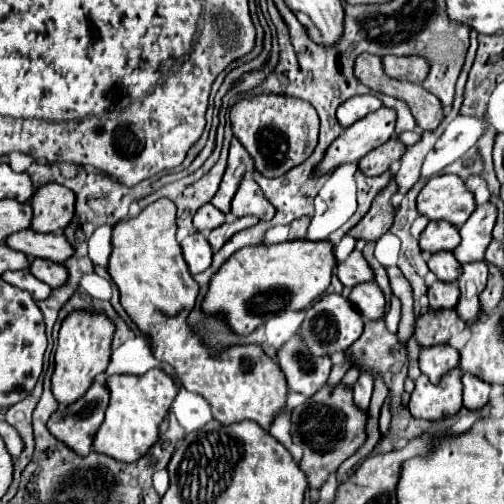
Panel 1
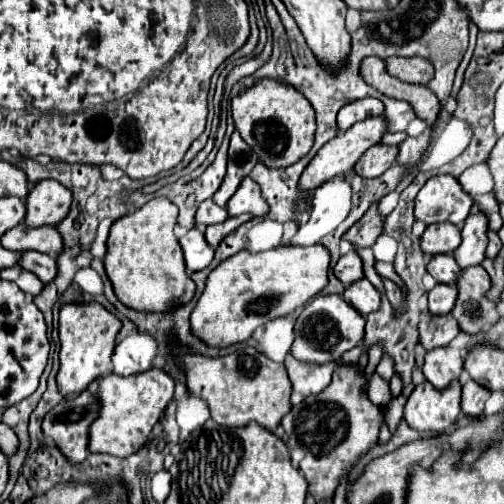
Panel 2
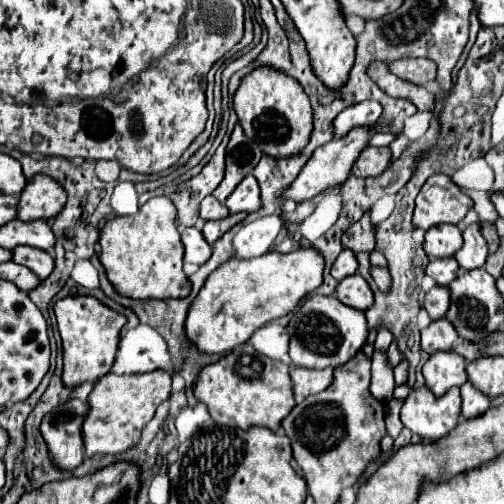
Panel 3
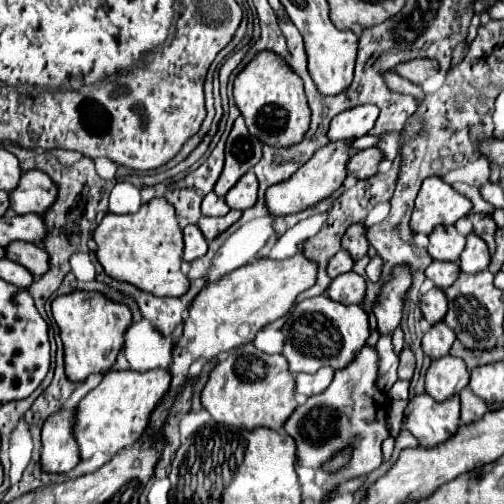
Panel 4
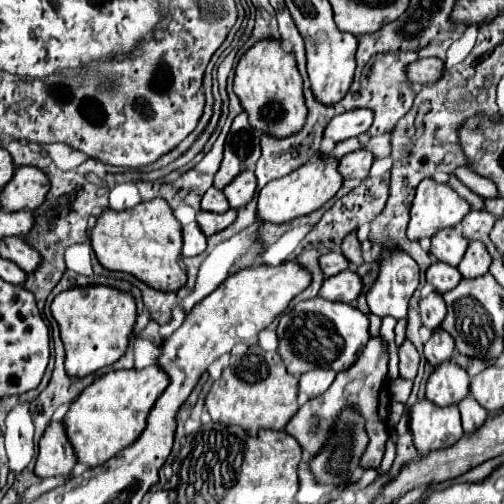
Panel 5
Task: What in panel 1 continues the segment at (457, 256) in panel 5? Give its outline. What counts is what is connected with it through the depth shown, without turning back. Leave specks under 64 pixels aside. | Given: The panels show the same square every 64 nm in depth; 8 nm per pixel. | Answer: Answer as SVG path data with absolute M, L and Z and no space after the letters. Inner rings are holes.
M430 222L426 230L420 234L420 248L426 252L440 252L440 250L454 250L460 244L460 232L450 222Z

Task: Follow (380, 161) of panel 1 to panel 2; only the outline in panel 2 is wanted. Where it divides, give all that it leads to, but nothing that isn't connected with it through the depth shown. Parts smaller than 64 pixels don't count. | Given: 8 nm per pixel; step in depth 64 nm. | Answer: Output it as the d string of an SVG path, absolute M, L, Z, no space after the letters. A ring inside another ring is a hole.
M376 144L362 154L362 158L354 166L354 172L360 174L362 178L376 178L382 176L394 162L396 162L396 146Z

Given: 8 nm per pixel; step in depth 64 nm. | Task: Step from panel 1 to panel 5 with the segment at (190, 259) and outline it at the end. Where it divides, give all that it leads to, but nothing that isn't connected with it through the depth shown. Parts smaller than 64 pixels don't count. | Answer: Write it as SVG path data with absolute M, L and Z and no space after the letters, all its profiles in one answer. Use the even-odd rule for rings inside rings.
M190 222L182 228L182 236L184 236L184 246L182 246L182 256L198 256L206 250L206 236L200 230L200 226L196 222Z

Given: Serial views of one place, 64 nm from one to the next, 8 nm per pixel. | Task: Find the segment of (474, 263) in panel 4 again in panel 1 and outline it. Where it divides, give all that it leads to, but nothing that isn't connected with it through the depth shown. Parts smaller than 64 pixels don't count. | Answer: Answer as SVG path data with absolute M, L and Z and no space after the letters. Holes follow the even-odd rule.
M490 202L476 206L472 216L460 228L462 242L454 250L454 256L460 264L484 260L484 252L492 240L494 222L496 222L496 208Z

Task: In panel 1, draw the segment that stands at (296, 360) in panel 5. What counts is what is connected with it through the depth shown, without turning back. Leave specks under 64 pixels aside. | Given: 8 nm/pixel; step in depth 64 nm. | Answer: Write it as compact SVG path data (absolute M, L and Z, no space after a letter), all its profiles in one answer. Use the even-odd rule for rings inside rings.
M326 294L318 298L310 308L304 312L304 322L298 328L298 336L308 348L312 356L330 356L334 352L344 352L354 344L356 338L360 338L364 328L364 322L356 308L344 298L342 294Z

